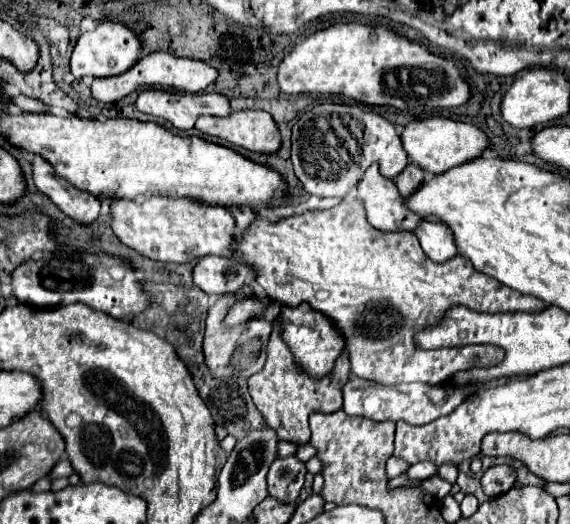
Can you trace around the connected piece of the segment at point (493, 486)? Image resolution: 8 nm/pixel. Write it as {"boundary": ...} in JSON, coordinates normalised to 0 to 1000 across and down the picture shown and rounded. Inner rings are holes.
{"boundary":[[[863,887],[846,906],[846,933],[856,948],[877,948],[884,937],[891,937],[905,918],[905,899],[895,887]]]}

